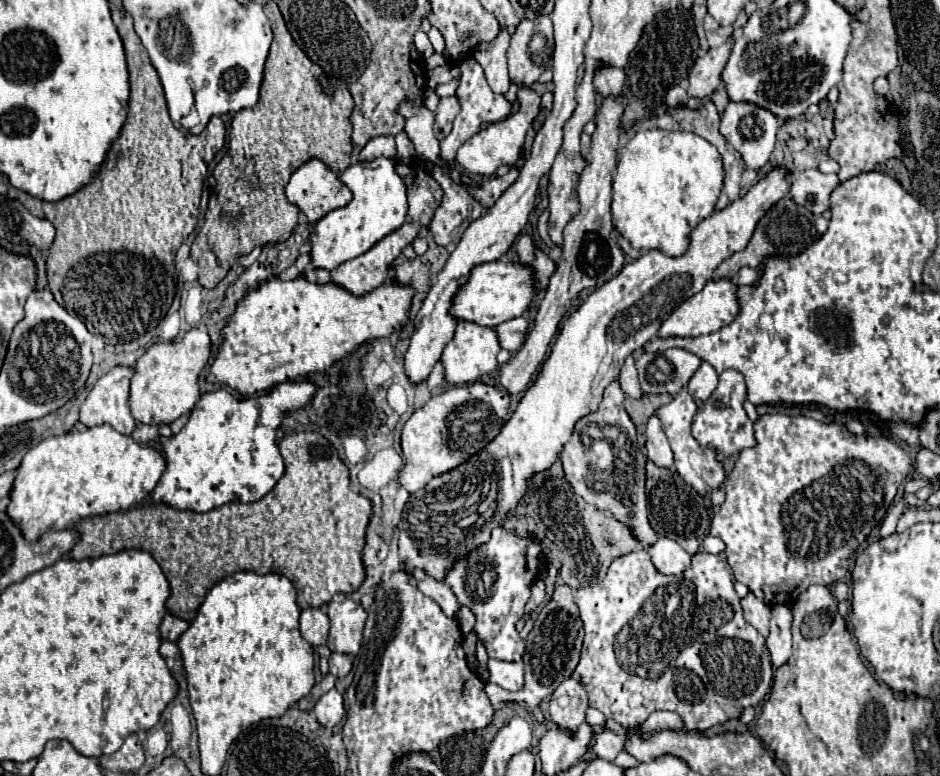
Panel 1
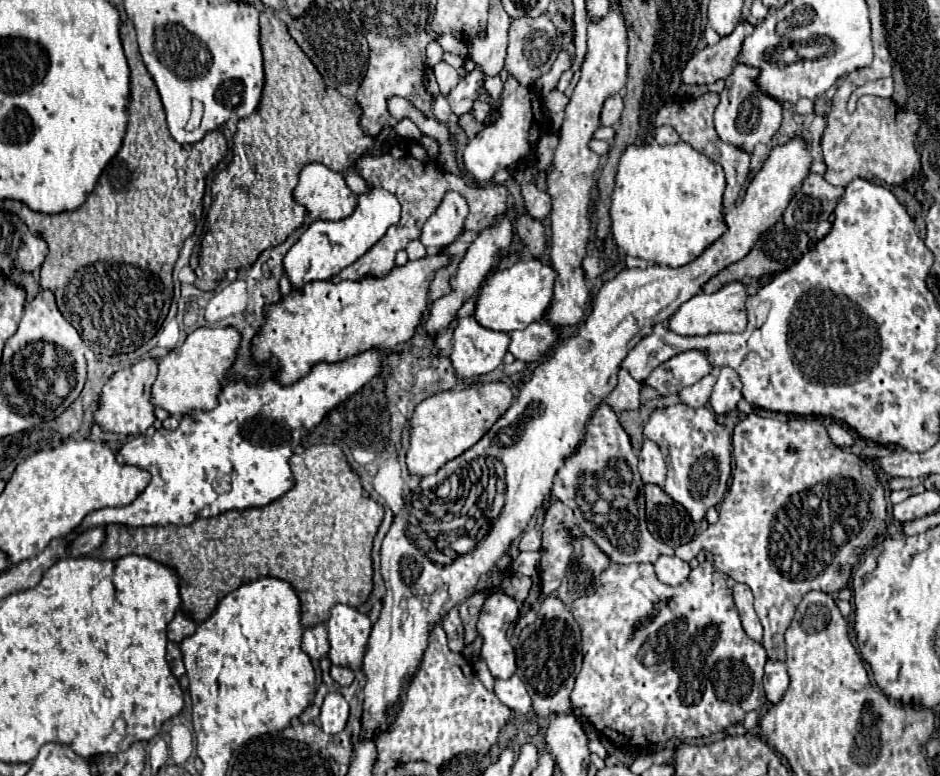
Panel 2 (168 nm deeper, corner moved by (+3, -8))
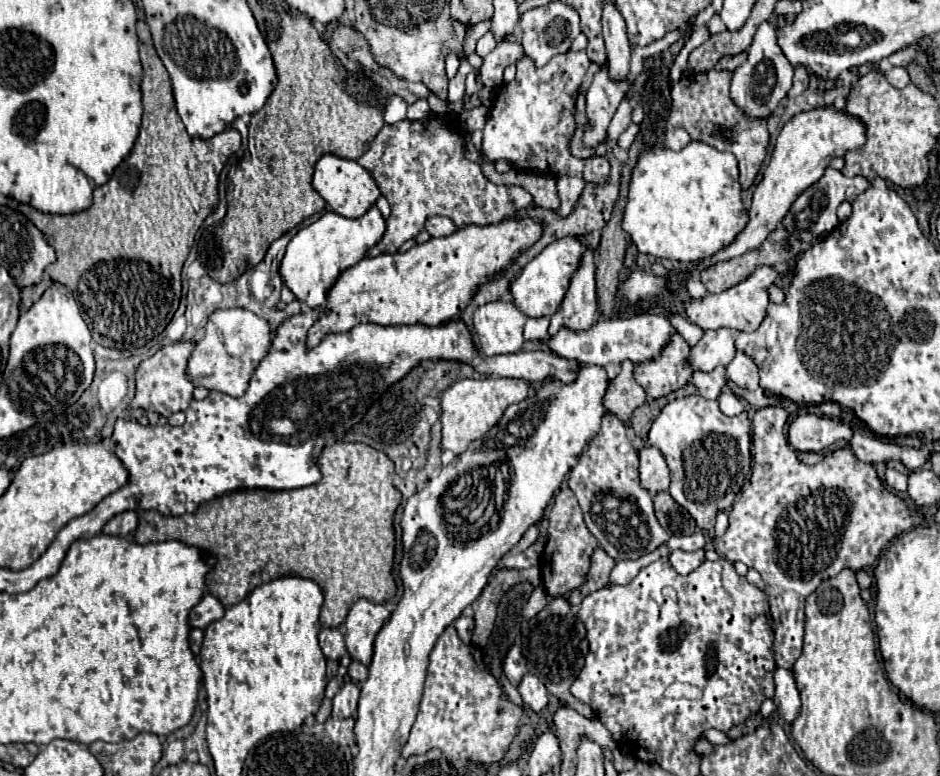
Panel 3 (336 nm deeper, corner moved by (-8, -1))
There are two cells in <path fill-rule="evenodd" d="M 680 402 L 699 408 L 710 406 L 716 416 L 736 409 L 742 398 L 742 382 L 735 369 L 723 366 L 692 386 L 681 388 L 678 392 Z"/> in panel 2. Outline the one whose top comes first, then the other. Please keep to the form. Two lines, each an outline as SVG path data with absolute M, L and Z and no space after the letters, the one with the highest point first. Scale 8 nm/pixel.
M723 366L716 370L716 384L710 397L710 408L716 416L736 409L742 398L742 382L735 369Z
M712 373L692 386L687 386L679 390L679 399L683 404L691 406L691 408L699 408L700 406L709 406L710 397L713 387L716 384L717 374Z

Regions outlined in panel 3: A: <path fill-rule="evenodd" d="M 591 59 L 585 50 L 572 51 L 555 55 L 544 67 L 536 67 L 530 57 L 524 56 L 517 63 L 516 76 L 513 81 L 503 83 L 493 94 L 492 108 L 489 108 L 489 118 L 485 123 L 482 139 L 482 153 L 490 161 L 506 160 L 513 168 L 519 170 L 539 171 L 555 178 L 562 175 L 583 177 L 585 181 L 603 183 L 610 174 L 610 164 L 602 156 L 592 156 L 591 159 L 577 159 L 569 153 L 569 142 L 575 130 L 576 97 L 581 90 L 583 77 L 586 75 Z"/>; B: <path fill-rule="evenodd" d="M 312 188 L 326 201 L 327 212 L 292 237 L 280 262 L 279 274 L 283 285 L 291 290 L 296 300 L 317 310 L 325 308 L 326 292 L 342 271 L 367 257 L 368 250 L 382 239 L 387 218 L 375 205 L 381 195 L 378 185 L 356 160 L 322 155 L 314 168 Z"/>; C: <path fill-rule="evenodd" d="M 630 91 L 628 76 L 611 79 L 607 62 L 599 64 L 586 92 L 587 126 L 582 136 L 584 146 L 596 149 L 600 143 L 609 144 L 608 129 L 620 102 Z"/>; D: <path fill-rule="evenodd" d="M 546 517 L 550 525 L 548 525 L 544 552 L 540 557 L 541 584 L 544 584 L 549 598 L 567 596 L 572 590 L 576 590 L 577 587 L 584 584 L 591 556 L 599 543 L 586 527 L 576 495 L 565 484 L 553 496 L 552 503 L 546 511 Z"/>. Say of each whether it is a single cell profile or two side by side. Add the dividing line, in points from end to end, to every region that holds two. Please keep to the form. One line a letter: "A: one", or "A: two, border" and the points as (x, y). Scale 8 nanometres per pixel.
A: one
B: two, border (374, 204), (355, 218), (343, 216), (334, 210), (327, 209)
C: one
D: one

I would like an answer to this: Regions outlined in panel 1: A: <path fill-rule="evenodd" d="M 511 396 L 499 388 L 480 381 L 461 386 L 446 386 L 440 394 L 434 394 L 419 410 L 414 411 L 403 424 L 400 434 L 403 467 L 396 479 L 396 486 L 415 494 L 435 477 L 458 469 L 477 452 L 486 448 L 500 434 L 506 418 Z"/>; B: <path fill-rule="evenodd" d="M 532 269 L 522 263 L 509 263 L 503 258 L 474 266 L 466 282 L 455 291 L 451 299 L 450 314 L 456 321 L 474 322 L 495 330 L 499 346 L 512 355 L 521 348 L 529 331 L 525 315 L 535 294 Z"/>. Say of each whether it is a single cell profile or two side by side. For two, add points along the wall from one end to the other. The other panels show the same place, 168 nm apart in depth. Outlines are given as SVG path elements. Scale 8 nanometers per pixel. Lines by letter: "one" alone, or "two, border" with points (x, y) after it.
A: one
B: two, border (524, 316), (512, 317), (492, 327)

